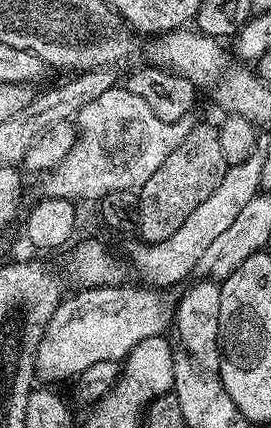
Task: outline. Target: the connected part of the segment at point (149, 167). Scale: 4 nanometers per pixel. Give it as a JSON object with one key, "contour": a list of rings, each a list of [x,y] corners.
{"contour":[[[126,87],[105,91],[105,95],[85,103],[77,118],[77,136],[69,155],[42,178],[42,196],[60,201],[98,202],[113,191],[138,191],[177,151],[181,139],[190,131],[192,122],[157,119],[146,103]]]}

